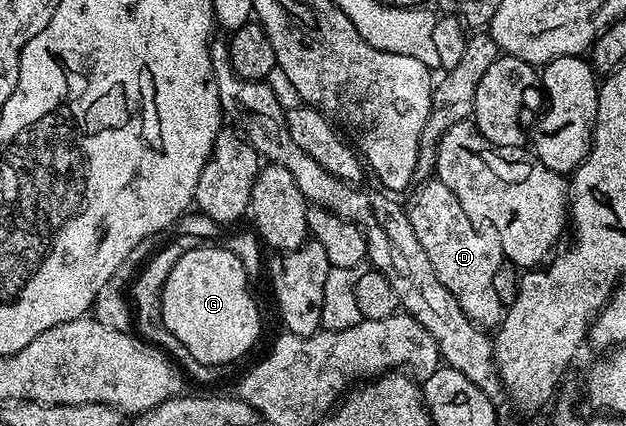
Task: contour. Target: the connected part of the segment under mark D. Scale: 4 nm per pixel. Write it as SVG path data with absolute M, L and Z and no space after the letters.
M429 179L415 189L408 194L409 205L407 201L411 231L415 231L415 239L423 243L423 251L427 251L439 283L455 295L459 307L463 307L465 314L477 325L500 326L503 306L492 287L495 271L503 260L496 233L488 227L479 227L478 222L463 211L463 203L455 199L451 187L441 181Z

